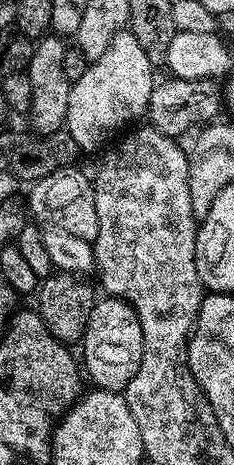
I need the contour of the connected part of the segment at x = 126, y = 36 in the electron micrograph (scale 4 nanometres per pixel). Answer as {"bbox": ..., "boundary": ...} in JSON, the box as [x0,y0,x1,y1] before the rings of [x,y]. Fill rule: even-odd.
{"bbox":[64,30,155,152],"boundary":[[[123,30],[114,37],[103,57],[92,60],[83,77],[69,88],[64,130],[71,133],[78,149],[82,152],[95,150],[112,131],[128,128],[132,119],[140,115],[142,118],[148,112],[149,98],[155,86],[153,71],[154,63],[130,31]]]}

